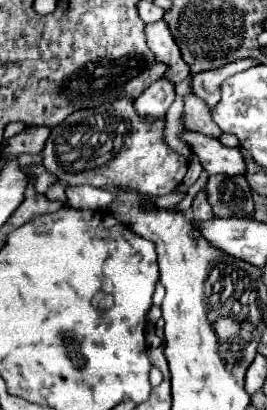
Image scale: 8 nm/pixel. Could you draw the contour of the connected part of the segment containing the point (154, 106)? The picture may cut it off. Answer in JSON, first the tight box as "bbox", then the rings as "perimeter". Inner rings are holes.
{"bbox":[134,79,176,123],"perimeter":[[[160,79],[152,83],[152,87],[148,87],[140,97],[134,99],[134,109],[138,117],[152,123],[156,119],[164,119],[168,107],[174,103],[174,97],[176,97],[174,85],[168,83],[166,79]]]}

